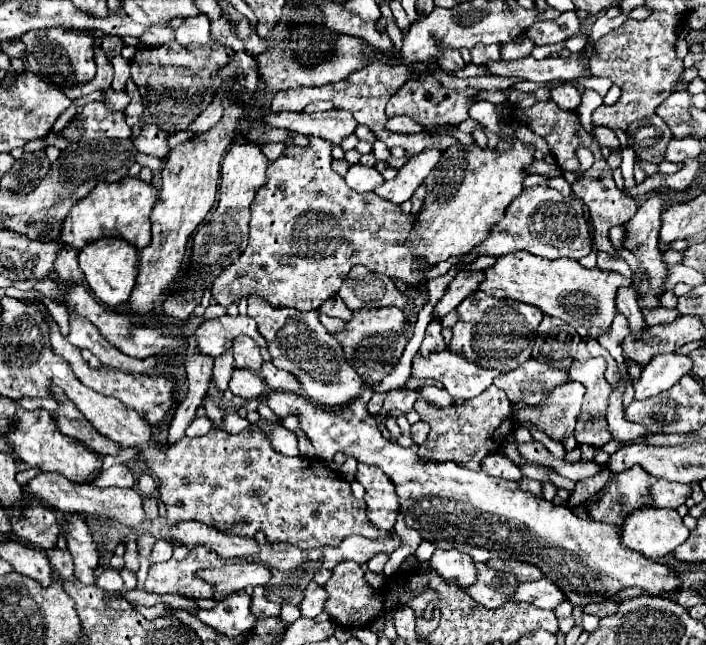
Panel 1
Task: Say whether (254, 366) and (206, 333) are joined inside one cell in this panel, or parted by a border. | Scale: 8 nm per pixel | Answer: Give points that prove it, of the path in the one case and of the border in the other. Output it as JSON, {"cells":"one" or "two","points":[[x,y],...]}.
{"cells":"two","points":[[230,346],[237,336],[247,335],[248,337],[251,337],[261,348]]}

